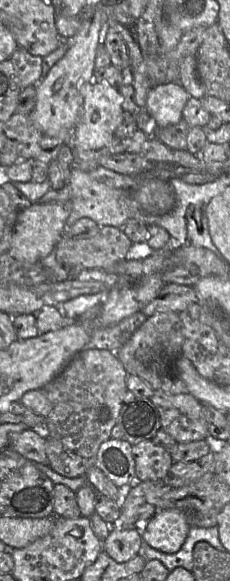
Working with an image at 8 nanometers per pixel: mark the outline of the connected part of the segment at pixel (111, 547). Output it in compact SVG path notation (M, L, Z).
M113 528L102 541L102 549L115 561L127 562L140 553L143 538L133 529Z

